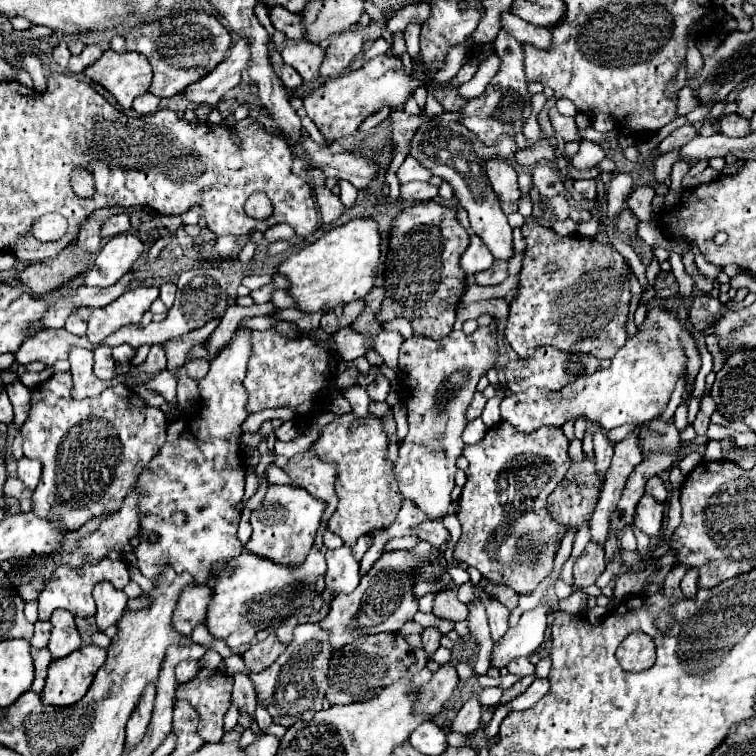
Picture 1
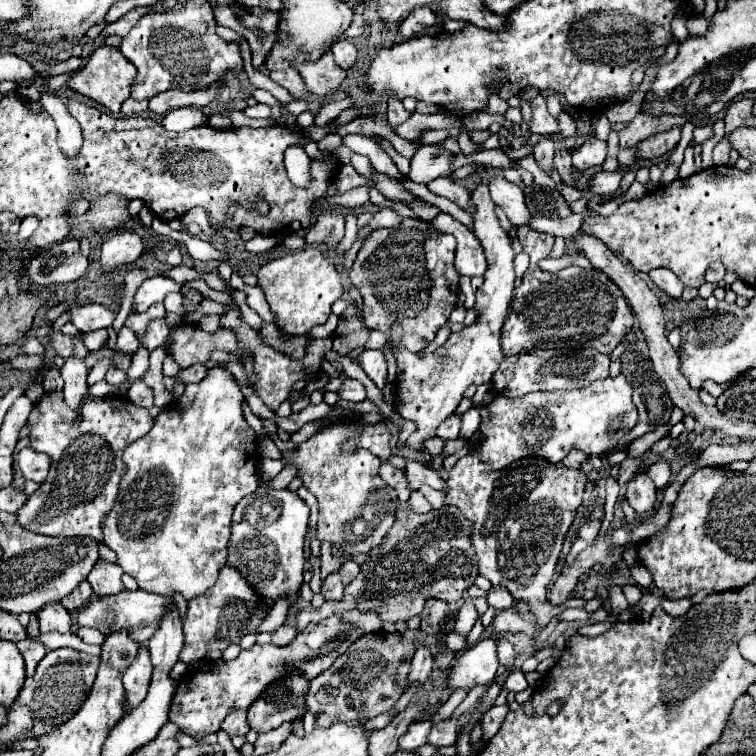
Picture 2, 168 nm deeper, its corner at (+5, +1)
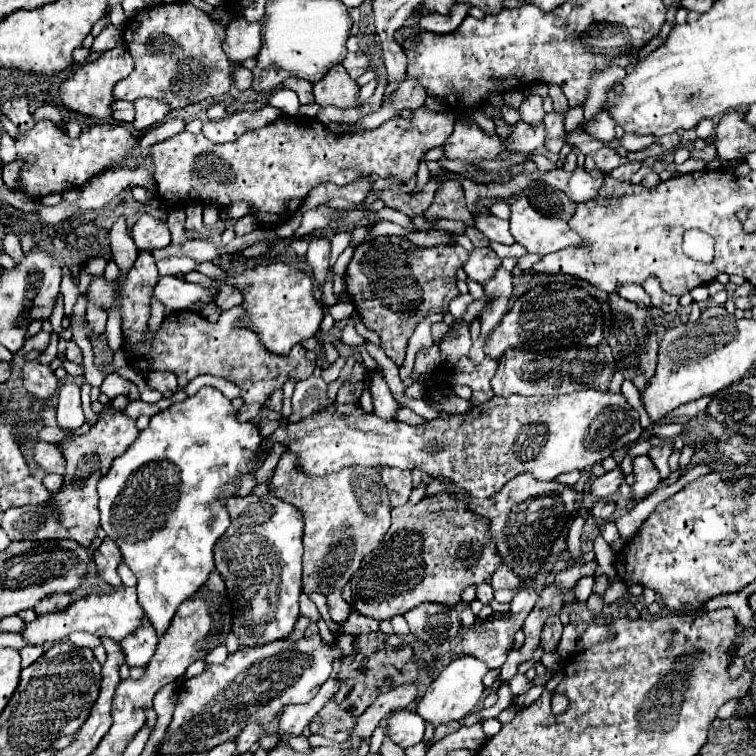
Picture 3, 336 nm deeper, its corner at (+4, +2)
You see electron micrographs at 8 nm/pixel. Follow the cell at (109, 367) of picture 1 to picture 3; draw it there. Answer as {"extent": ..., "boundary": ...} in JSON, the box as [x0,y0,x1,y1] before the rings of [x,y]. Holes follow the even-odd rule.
{"extent":[100,372,138,400],"boundary":[[[112,372],[112,374],[108,374],[108,376],[104,378],[104,382],[102,382],[102,386],[100,386],[100,392],[106,394],[110,400],[114,400],[114,398],[120,396],[120,394],[128,396],[130,400],[138,400],[138,390],[136,390],[136,386],[134,386],[130,380],[122,378],[118,372]]]}

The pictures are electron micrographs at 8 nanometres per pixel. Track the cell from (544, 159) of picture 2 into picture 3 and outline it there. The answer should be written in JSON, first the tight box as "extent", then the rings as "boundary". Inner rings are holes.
{"extent":[544,112,566,138],"boundary":[[[556,112],[546,114],[544,118],[544,126],[546,126],[546,136],[548,138],[560,138],[566,130],[564,130],[564,118]]]}

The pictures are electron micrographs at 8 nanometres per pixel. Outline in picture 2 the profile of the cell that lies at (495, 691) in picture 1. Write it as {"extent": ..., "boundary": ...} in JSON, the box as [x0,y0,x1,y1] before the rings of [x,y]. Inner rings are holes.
{"extent":[503,670,528,693],"boundary":[[[515,670],[513,672],[515,673],[507,677],[503,687],[515,693],[525,690],[528,687],[528,682],[525,678],[525,674],[520,670]]]}

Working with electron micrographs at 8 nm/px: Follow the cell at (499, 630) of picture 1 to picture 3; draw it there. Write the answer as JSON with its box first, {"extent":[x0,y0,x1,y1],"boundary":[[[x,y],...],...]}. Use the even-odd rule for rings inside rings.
{"extent":[490,566,520,590],"boundary":[[[500,566],[500,568],[494,572],[490,584],[492,584],[494,590],[502,590],[502,588],[514,590],[514,588],[518,588],[520,582],[518,582],[518,578],[514,578],[514,574],[510,574],[510,570],[506,570],[506,566]]]}

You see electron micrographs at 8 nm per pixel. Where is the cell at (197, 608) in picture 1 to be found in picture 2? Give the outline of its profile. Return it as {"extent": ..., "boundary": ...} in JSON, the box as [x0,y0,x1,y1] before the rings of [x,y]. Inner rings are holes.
{"extent":[77,589,165,643],"boundary":[[[125,589],[117,595],[109,595],[105,599],[95,599],[87,607],[83,607],[77,615],[77,625],[99,629],[103,635],[111,635],[113,631],[127,629],[129,635],[133,635],[133,639],[137,639],[137,643],[145,643],[159,627],[159,621],[163,615],[163,605],[165,605],[165,599],[161,595],[153,595],[153,593],[147,593],[141,589],[137,589],[137,591]]]}

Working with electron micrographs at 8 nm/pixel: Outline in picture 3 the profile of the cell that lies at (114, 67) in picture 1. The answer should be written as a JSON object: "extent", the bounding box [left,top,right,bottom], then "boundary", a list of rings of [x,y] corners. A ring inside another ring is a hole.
{"extent":[58,46,134,122],"boundary":[[[124,46],[102,52],[96,60],[78,66],[76,72],[62,82],[60,92],[58,92],[60,100],[64,102],[64,106],[68,110],[82,112],[82,114],[88,114],[88,116],[94,116],[94,118],[100,118],[102,122],[106,122],[112,116],[112,102],[114,102],[112,88],[116,86],[118,80],[126,78],[132,70],[134,70],[134,60]]]}

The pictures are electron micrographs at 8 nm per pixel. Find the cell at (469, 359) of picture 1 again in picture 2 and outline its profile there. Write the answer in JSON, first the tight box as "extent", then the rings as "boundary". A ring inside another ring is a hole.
{"extent":[385,185,515,449],"boundary":[[[479,185],[473,195],[471,203],[475,205],[475,235],[481,241],[489,269],[485,271],[485,281],[481,289],[477,289],[475,297],[475,313],[477,319],[473,325],[465,327],[459,333],[451,333],[449,339],[433,353],[429,355],[419,355],[419,353],[409,353],[397,343],[401,341],[401,327],[391,329],[391,341],[387,341],[385,351],[391,351],[397,359],[397,399],[395,399],[395,409],[403,419],[409,419],[417,423],[417,431],[409,437],[409,447],[419,449],[423,439],[433,437],[433,431],[439,427],[441,421],[445,421],[457,405],[463,399],[463,391],[469,385],[482,385],[490,383],[493,371],[497,371],[503,353],[501,353],[501,327],[507,317],[509,303],[513,299],[513,283],[515,283],[515,271],[513,271],[513,259],[515,251],[511,249],[511,239],[507,233],[501,229],[499,219],[495,215],[495,203],[489,197],[489,189],[485,185]]]}

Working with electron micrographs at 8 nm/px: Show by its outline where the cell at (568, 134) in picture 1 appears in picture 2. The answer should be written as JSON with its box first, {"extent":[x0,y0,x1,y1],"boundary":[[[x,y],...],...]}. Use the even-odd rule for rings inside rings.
{"extent":[531,95,557,135],"boundary":[[[537,95],[531,101],[531,133],[535,133],[535,135],[557,133],[557,121],[547,113],[543,95]]]}

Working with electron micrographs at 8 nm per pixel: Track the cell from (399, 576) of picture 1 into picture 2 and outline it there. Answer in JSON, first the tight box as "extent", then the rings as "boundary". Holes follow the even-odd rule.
{"extent":[169,611,381,739],"boundary":[[[345,611],[341,615],[333,615],[317,625],[307,625],[293,643],[279,647],[279,645],[253,645],[251,649],[245,649],[237,655],[237,659],[227,663],[203,663],[199,669],[187,673],[177,683],[177,695],[173,697],[171,709],[169,709],[169,721],[177,723],[183,733],[187,733],[193,739],[203,739],[205,735],[217,733],[223,719],[231,709],[245,709],[249,703],[257,701],[261,697],[261,691],[269,687],[269,683],[275,683],[277,679],[283,679],[291,675],[293,671],[299,675],[305,675],[305,679],[315,679],[323,671],[327,671],[333,661],[347,651],[361,635],[373,633],[381,629],[381,619],[375,613],[361,613],[361,611]]]}

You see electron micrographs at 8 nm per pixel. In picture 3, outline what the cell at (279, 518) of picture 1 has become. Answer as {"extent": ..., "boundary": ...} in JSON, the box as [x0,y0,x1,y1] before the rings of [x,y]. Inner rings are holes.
{"extent":[214,494,304,646],"boundary":[[[250,494],[242,500],[230,502],[230,518],[232,524],[228,526],[226,534],[218,540],[214,548],[216,570],[222,574],[230,602],[234,608],[234,628],[232,632],[238,634],[242,646],[260,646],[272,640],[286,638],[298,616],[298,598],[302,594],[302,532],[304,532],[304,518],[302,512],[288,502],[282,502],[274,494]]]}

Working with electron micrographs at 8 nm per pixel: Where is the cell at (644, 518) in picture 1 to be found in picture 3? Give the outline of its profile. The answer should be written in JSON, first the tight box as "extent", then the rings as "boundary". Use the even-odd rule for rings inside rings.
{"extent":[632,456,660,498],"boundary":[[[636,456],[634,458],[634,484],[632,494],[634,498],[646,498],[652,490],[656,490],[660,484],[660,476],[656,466],[650,462],[648,456]]]}

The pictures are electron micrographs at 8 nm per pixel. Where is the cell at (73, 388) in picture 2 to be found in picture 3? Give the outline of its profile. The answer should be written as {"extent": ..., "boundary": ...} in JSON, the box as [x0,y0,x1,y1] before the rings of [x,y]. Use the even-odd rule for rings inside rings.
{"extent":[58,382,84,428],"boundary":[[[64,382],[58,390],[58,426],[80,428],[84,424],[84,412],[80,404],[80,386],[76,382]]]}

